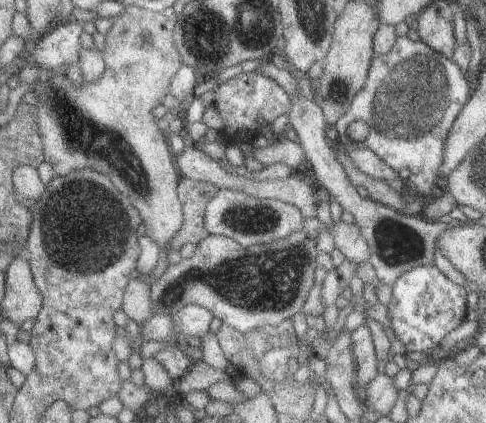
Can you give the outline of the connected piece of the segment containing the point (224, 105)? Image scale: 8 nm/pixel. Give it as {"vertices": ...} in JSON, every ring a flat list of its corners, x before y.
{"vertices":[[242,72,225,82,221,82,213,90,213,103,217,116,221,118,220,138,223,145,237,145,250,142,261,134,262,125,269,125,290,109,290,96,269,77,261,73]]}

